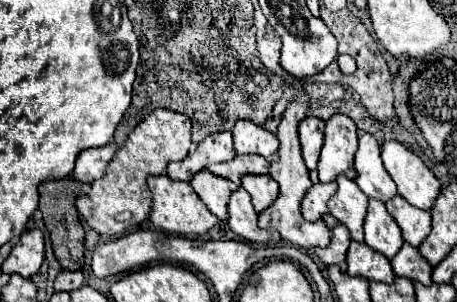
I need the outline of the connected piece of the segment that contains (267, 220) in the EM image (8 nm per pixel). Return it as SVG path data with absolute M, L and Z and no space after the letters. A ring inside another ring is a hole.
M298 94L290 102L286 112L282 114L282 120L280 120L278 130L276 130L276 138L280 140L280 160L270 164L270 176L280 184L280 196L258 218L260 228L274 228L274 230L280 232L282 240L290 242L296 248L304 248L304 250L316 248L316 246L324 248L324 246L330 244L330 228L324 224L324 220L308 222L302 216L302 212L300 212L300 202L302 202L304 194L308 192L308 188L312 186L308 168L306 168L306 164L302 160L302 154L300 154L300 140L298 140L298 124L306 118L306 110L308 110L308 96L306 94Z

